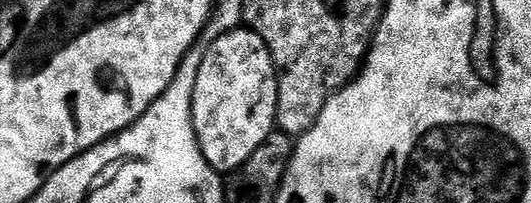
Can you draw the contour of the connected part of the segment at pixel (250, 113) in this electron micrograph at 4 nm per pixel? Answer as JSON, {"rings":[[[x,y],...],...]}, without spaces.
{"rings":[[[248,27],[232,29],[227,35],[223,35],[218,41],[212,42],[206,48],[205,58],[199,67],[199,79],[195,79],[195,93],[191,103],[191,115],[193,126],[199,147],[207,159],[211,168],[222,175],[234,173],[255,151],[259,143],[267,139],[267,135],[275,132],[277,123],[277,73],[273,68],[273,56]]]}

